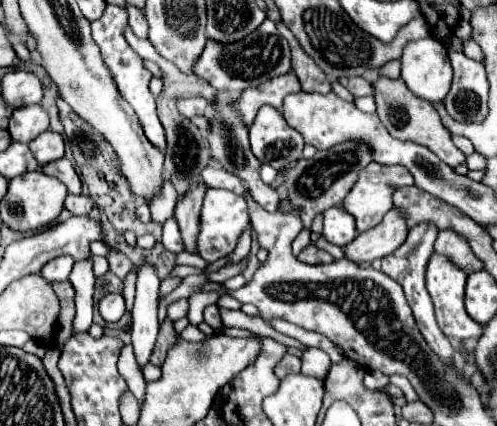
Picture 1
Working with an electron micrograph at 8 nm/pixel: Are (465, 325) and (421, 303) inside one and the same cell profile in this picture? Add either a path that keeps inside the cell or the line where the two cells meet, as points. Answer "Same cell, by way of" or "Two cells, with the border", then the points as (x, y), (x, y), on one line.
Two cells, with the border (433, 254), (426, 269), (425, 286), (432, 298), (435, 318), (440, 329), (455, 344)

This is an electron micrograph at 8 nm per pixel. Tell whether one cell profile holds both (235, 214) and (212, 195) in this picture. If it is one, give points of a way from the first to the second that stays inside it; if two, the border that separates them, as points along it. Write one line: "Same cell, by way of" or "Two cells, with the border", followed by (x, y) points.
Same cell, by way of (224, 206)

